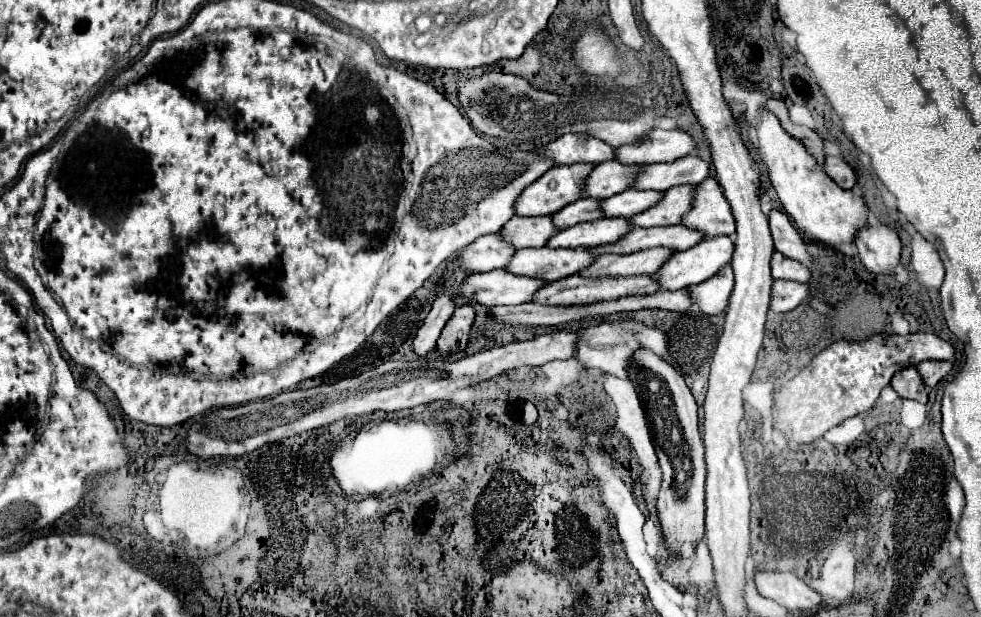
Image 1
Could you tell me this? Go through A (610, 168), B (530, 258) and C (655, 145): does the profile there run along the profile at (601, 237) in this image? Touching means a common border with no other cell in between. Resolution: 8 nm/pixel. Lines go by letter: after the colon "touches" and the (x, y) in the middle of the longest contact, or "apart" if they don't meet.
A: apart
B: touches (566, 247)
C: apart

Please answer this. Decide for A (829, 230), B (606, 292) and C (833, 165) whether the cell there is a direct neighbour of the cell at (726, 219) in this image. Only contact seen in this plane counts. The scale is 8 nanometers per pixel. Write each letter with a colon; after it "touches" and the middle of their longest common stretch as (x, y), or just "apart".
A: apart
B: apart
C: apart

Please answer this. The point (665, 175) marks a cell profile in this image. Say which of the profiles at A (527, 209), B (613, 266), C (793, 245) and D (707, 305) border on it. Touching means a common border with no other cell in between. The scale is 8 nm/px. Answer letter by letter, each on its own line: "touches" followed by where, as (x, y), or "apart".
A: apart
B: apart
C: apart
D: apart

